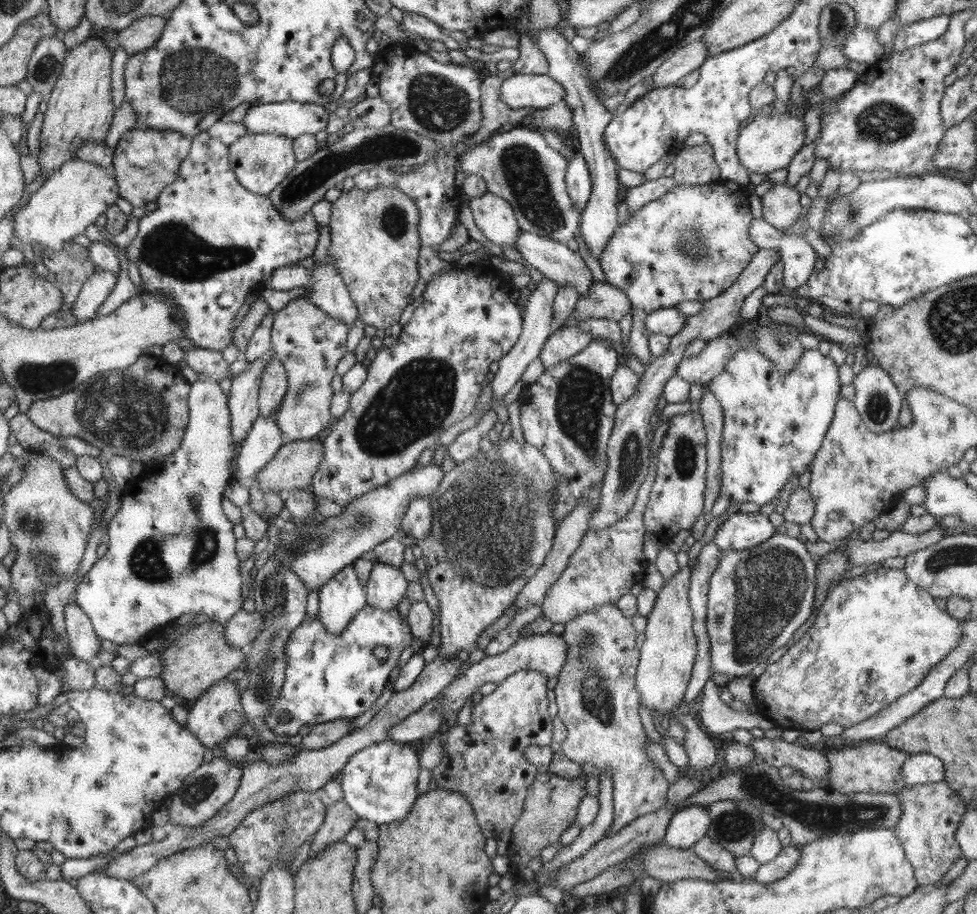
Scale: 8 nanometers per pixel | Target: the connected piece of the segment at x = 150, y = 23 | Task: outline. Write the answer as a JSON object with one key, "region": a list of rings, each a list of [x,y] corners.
{"region":[[[167,16],[138,18],[128,28],[118,33],[120,48],[124,48],[129,56],[150,48],[162,36],[167,20]]]}

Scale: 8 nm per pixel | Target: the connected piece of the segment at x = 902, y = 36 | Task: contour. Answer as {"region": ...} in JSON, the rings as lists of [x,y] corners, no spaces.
{"region":[[[941,15],[932,19],[904,26],[894,39],[893,52],[900,52],[916,45],[942,37],[949,28],[949,16]]]}

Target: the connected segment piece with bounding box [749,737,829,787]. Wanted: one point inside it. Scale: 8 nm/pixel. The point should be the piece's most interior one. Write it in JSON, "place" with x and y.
{"place":[777,752]}

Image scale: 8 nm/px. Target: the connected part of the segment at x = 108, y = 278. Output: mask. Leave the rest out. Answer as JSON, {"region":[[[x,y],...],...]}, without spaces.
{"region":[[[102,269],[101,272],[92,273],[81,286],[77,299],[73,304],[73,315],[78,323],[86,322],[95,317],[99,306],[116,284],[117,276],[110,271]]]}

